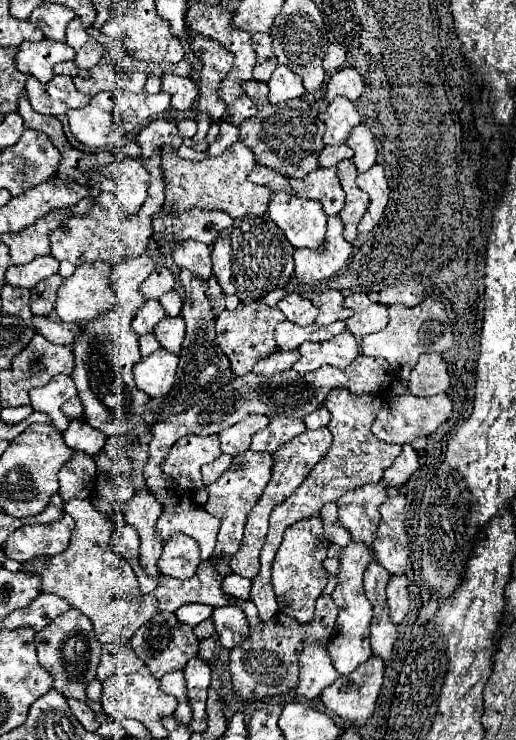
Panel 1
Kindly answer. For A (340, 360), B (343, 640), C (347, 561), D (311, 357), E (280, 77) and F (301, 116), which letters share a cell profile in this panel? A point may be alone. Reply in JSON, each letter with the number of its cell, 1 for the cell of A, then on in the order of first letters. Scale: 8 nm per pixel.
{"A":1,"B":2,"C":2,"D":1,"E":3,"F":4}

